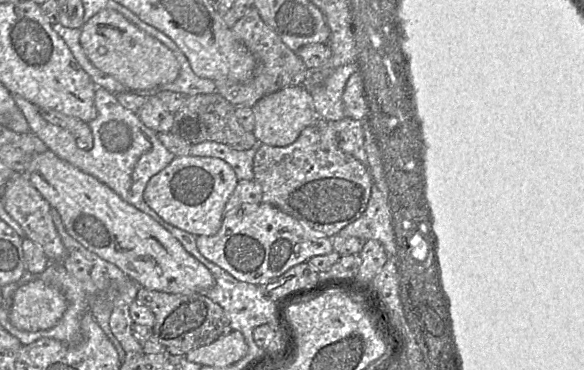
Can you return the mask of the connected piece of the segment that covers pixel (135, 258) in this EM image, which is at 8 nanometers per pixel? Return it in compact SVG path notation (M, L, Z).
M51 150L36 156L24 174L50 204L70 237L101 259L117 266L141 287L171 294L204 294L214 285L215 280L210 270L189 254L160 223L125 202L95 177L60 159Z

